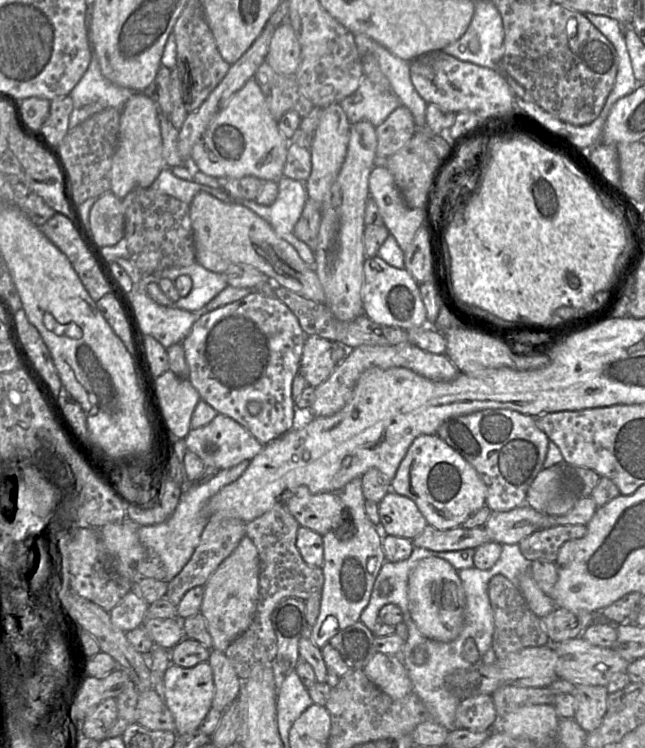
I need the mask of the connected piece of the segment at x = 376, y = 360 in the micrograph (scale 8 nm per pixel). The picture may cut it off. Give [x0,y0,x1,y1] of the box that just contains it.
[310,342,460,417]

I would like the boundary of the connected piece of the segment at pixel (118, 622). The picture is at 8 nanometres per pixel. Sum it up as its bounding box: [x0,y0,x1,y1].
[110,591,148,632]

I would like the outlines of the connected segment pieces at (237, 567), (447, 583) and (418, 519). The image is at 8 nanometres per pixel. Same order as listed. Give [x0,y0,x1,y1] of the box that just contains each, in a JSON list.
[[200,535,260,652],[408,557,466,642],[378,490,428,540]]

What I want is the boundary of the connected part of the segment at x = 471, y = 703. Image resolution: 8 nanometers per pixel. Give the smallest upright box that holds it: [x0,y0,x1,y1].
[455,694,498,731]

